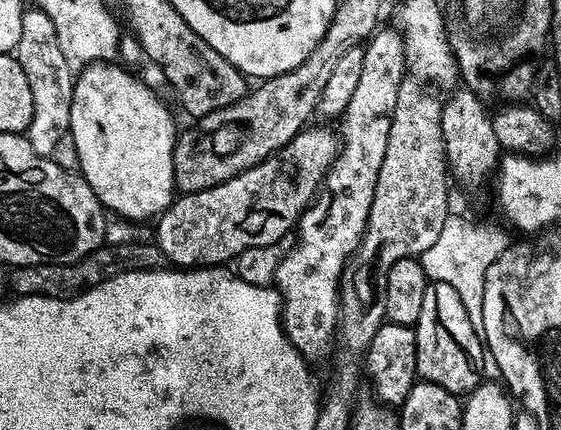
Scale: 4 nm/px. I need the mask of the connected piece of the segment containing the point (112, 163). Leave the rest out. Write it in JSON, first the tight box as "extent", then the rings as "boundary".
{"extent":[68,63,178,221],"boundary":[[[93,63],[81,69],[72,87],[72,106],[70,107],[68,128],[74,139],[74,147],[78,147],[78,159],[80,160],[79,176],[83,177],[84,181],[94,191],[94,195],[100,200],[100,204],[104,206],[109,214],[117,213],[118,216],[125,217],[128,221],[144,221],[147,217],[153,216],[152,218],[155,218],[163,213],[174,200],[174,190],[176,189],[174,147],[176,146],[178,128],[176,129],[176,121],[172,118],[171,111],[160,102],[159,95],[146,82],[139,81],[132,73],[135,72],[129,71],[116,63]]]}

